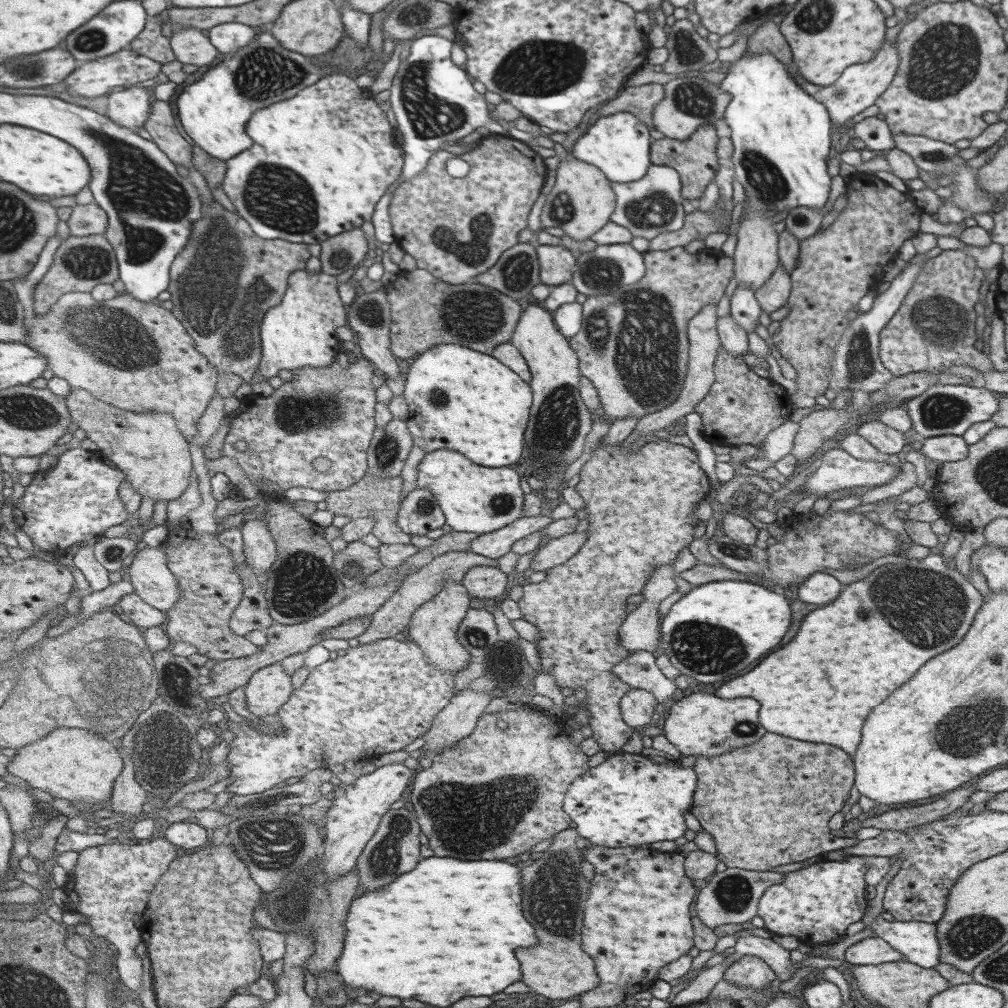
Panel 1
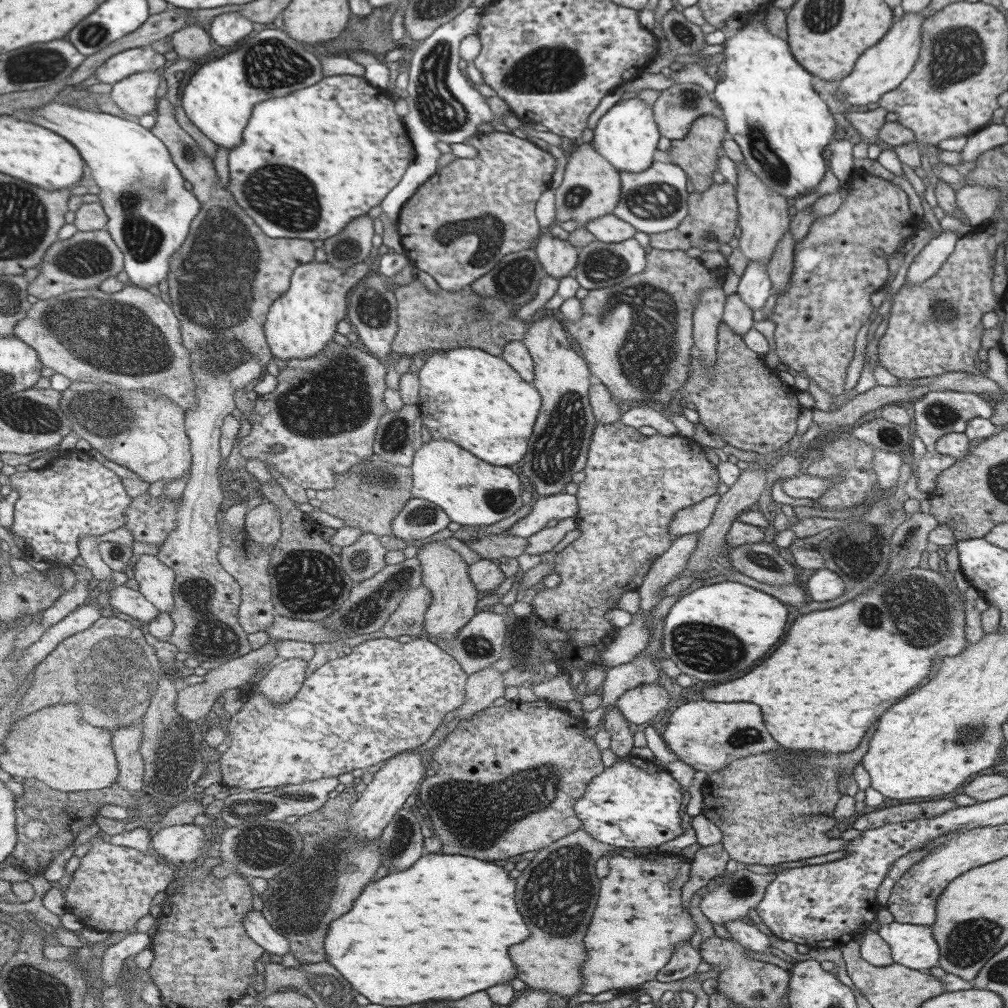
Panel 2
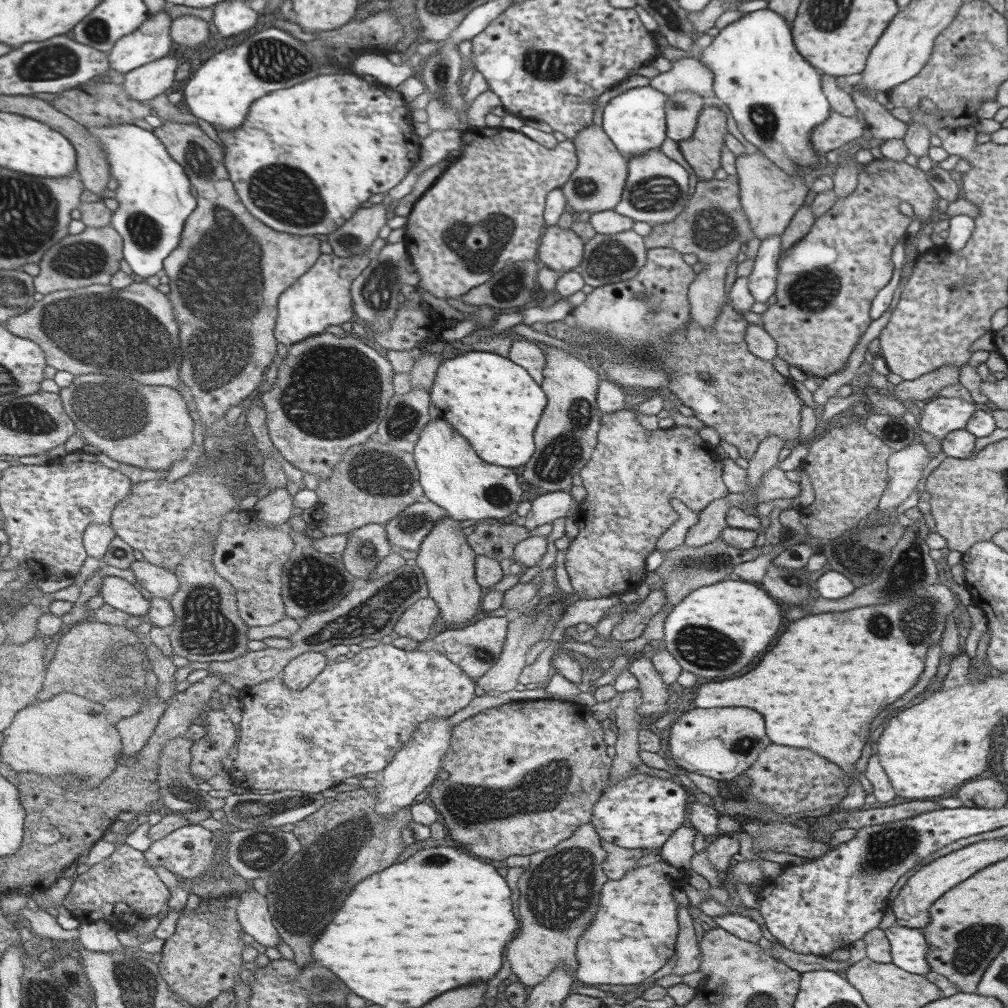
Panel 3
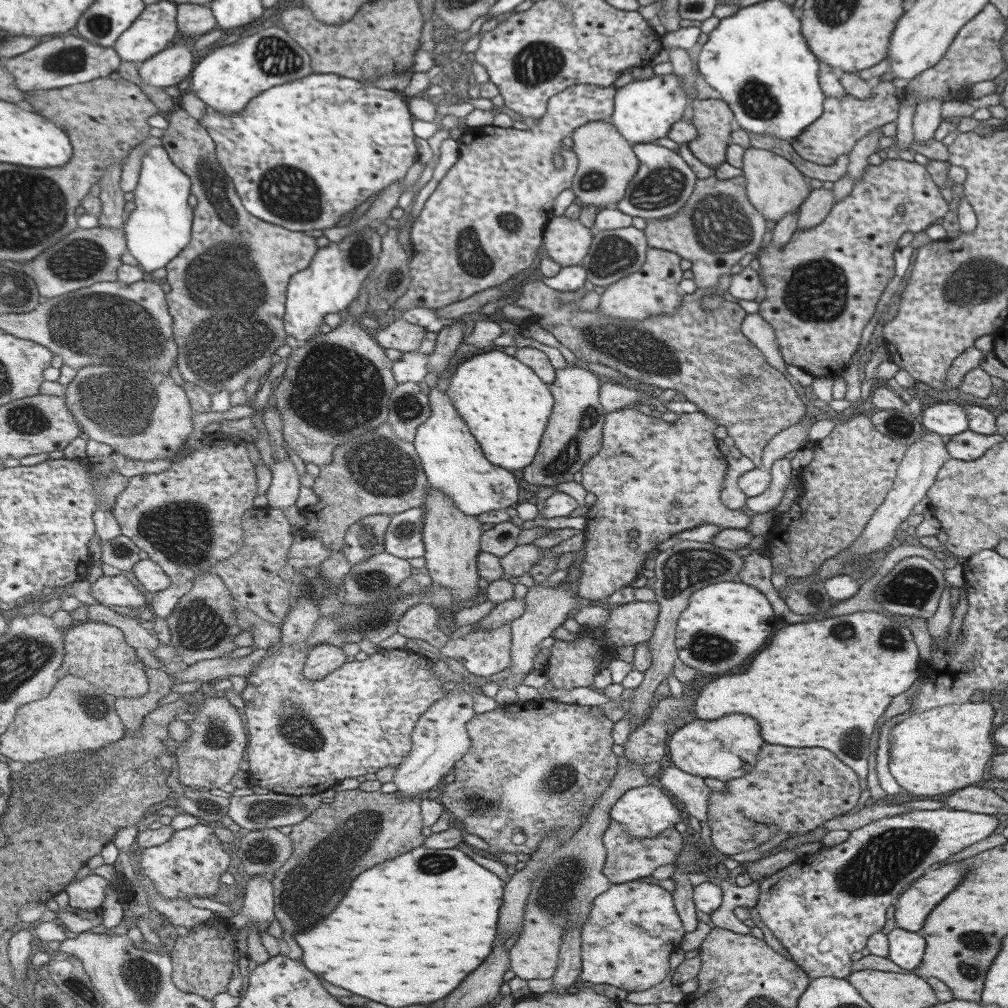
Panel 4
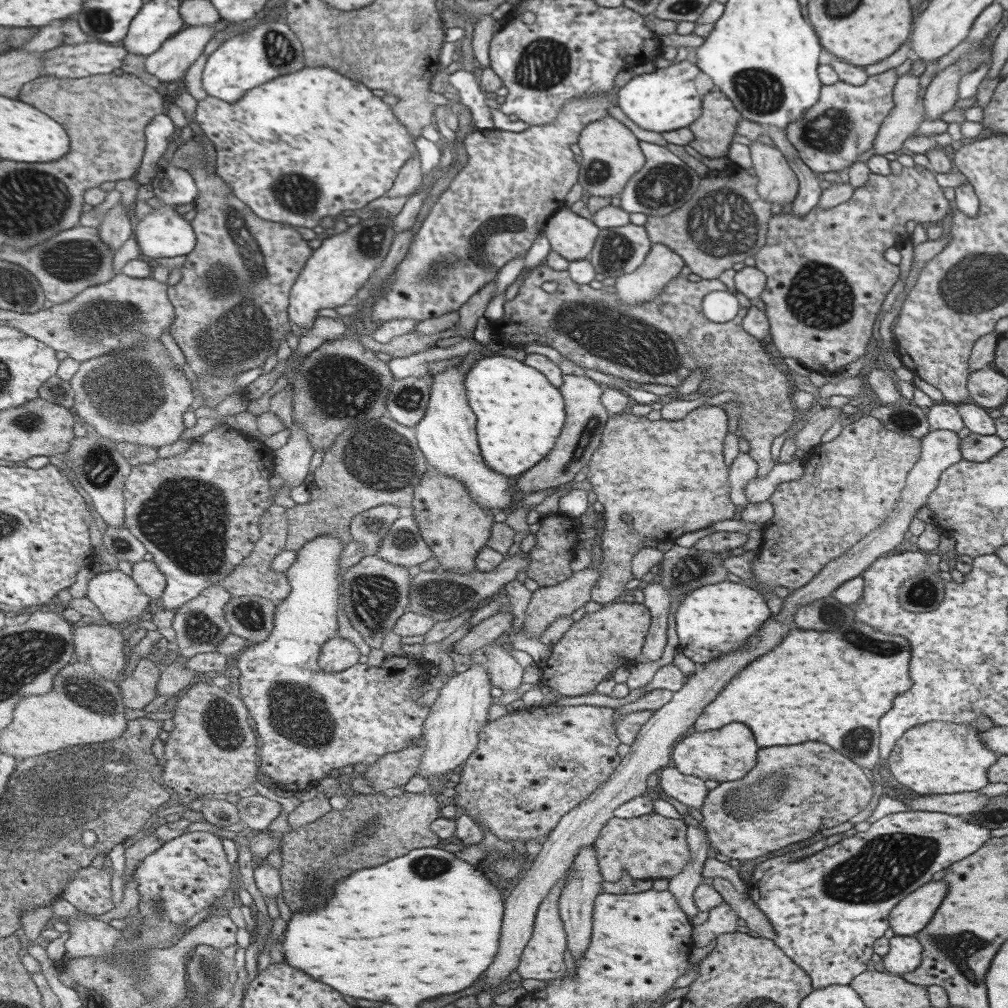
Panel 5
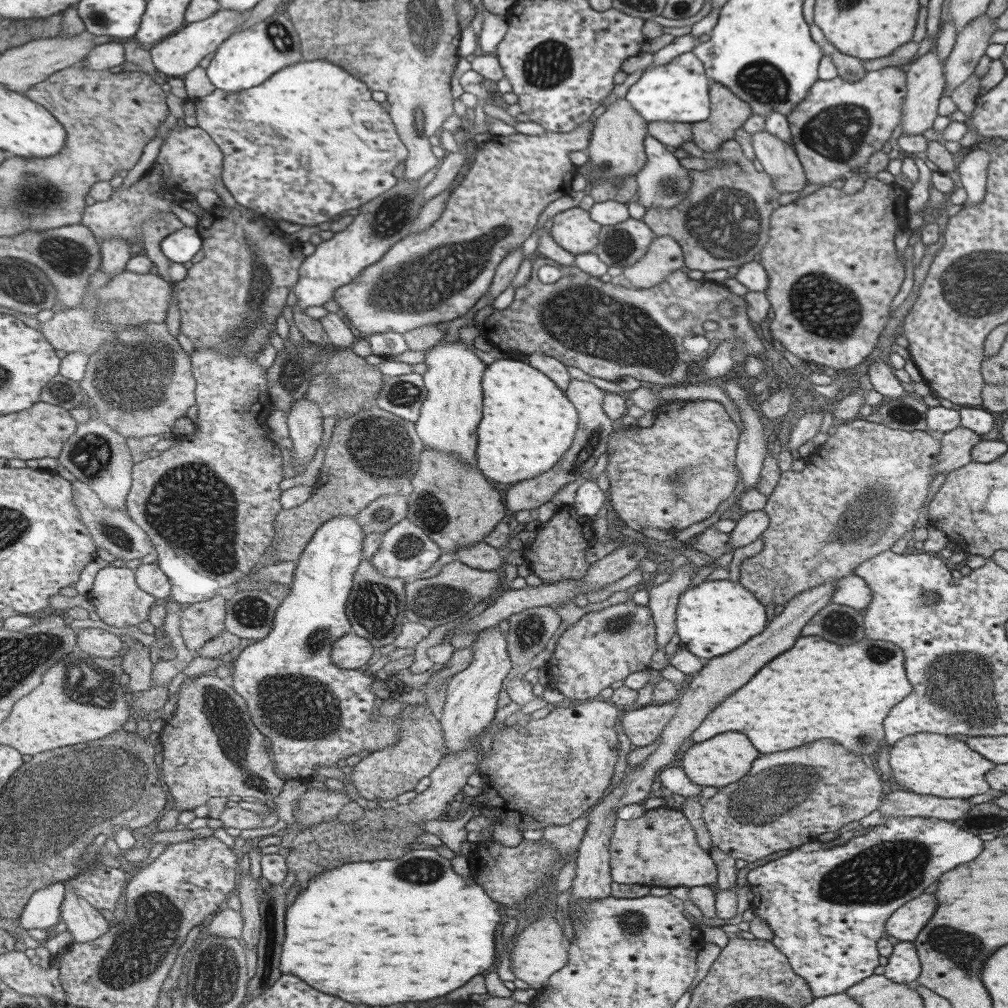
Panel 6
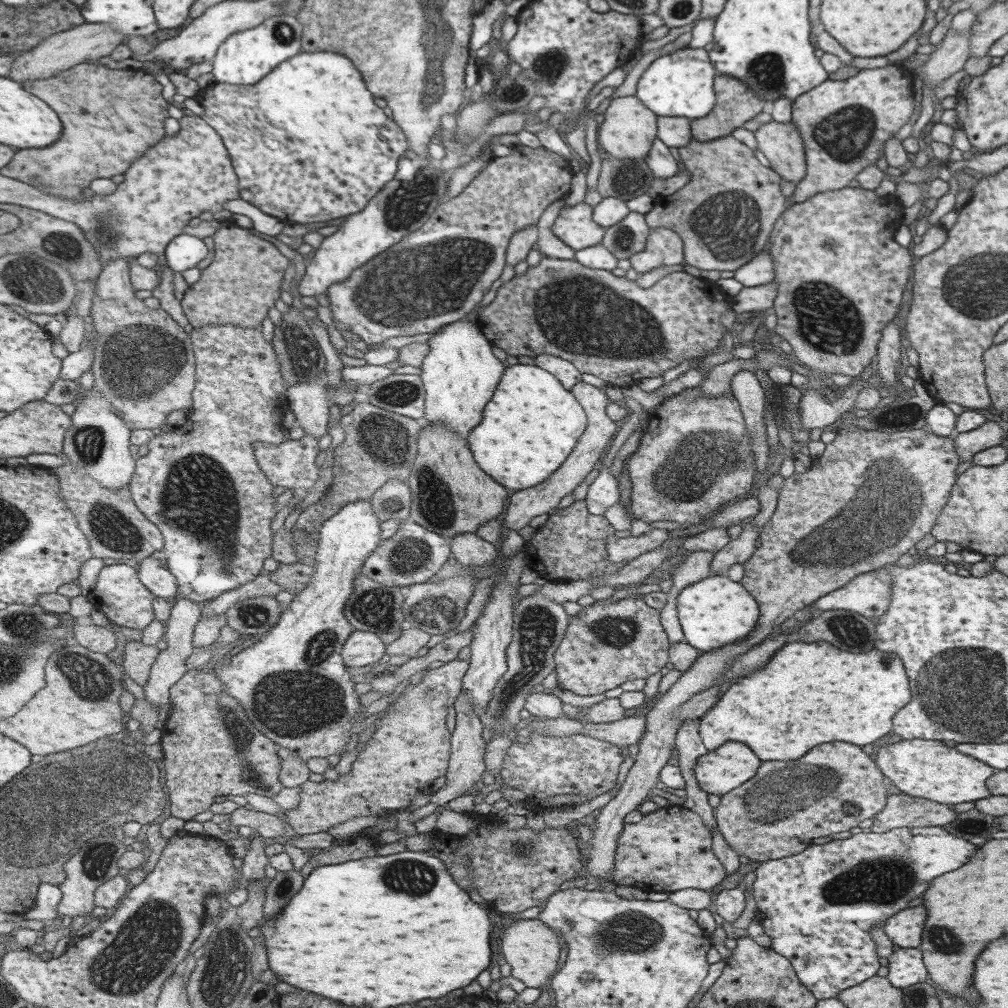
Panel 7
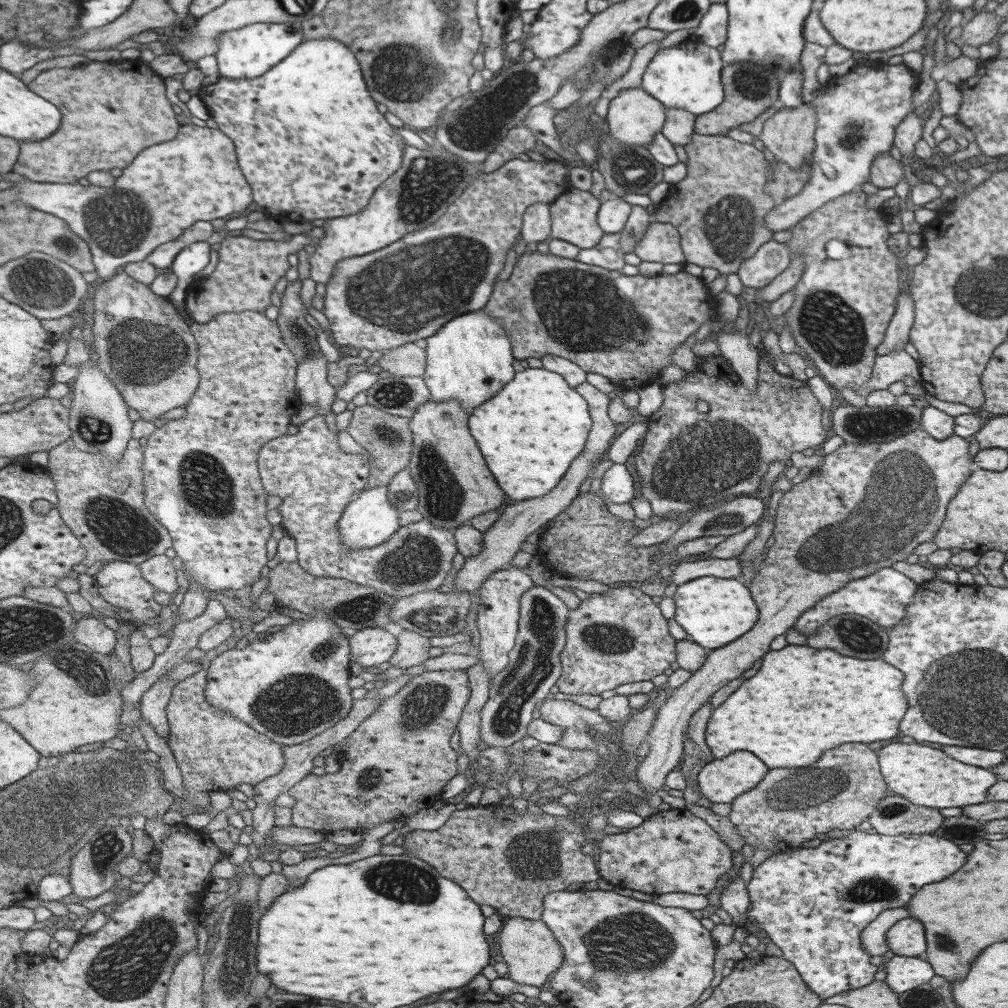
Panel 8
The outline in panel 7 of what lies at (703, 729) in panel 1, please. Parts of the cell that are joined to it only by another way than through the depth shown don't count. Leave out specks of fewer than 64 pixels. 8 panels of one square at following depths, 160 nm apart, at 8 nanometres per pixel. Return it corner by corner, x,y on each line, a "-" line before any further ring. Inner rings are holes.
730,740
699,757
693,774
700,790
721,797
754,777
760,764
761,760
747,746

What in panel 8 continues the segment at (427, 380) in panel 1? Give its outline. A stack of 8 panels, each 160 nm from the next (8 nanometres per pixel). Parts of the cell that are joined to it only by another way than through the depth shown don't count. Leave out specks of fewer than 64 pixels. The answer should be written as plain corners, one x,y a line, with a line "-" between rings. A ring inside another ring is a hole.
526,368
518,372
519,378
507,386
507,390
499,390
491,402
477,406
471,416
471,430
475,430
475,438
479,438
479,446
483,446
483,458
487,458
487,466
491,466
491,474
499,478
499,486
511,500
527,500
547,494
565,474
571,460
583,450
591,420
587,414
587,404
578,392
571,390
566,379
560,374
542,368

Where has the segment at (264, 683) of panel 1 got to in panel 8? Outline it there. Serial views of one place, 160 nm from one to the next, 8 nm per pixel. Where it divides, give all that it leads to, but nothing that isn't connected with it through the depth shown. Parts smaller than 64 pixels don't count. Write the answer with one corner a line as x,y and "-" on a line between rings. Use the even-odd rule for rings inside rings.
365,628
352,633
350,639
352,655
359,665
379,666
393,658
399,640
385,628

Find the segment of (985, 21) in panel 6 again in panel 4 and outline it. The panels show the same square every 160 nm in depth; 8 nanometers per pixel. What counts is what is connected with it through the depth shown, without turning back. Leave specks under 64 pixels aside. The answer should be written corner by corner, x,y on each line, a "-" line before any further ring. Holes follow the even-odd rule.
936,98
921,99
914,107
911,128
913,129
913,139
918,143
933,139
933,132
942,120
939,114
941,114
943,101
943,99

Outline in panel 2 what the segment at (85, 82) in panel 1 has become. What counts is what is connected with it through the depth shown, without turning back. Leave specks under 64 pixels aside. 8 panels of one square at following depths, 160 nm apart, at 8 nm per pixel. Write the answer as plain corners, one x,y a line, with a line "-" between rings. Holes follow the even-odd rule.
147,45
119,52
97,68
94,75
100,82
114,85
139,72
151,72
151,70
157,72
165,64
167,64
165,56

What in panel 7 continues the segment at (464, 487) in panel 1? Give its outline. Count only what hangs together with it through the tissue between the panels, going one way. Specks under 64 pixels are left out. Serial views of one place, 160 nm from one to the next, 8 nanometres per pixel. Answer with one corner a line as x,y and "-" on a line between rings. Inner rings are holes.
467,319
445,325
438,333
427,338
431,350
425,357
422,366
422,379
426,388
426,408
424,425
443,424
455,429
465,438
475,428
475,424
481,420
483,404
489,402
505,366
493,356
491,344
479,323
468,322

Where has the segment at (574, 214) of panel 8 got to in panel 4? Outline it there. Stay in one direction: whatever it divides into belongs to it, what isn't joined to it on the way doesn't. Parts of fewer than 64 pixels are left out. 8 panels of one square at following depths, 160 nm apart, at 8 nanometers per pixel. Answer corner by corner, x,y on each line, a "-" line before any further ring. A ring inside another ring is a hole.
563,215
551,218
543,233
544,254
560,268
580,265
589,250
592,235
577,219

